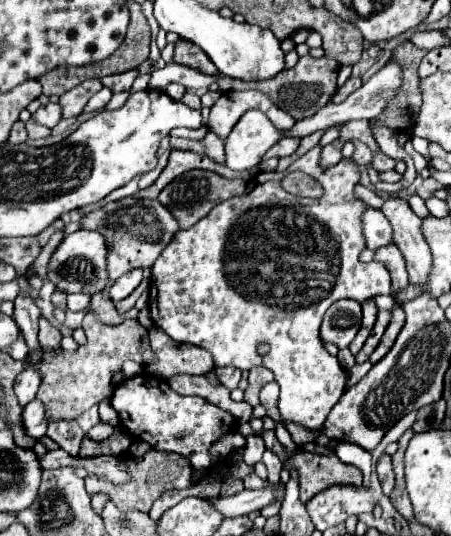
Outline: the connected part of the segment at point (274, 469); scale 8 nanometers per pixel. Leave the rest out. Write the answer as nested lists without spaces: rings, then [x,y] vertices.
[[[264,452],[262,462],[264,462],[266,468],[268,468],[268,480],[270,480],[272,484],[278,484],[278,482],[280,482],[280,472],[282,472],[282,460],[280,460],[274,452]]]

